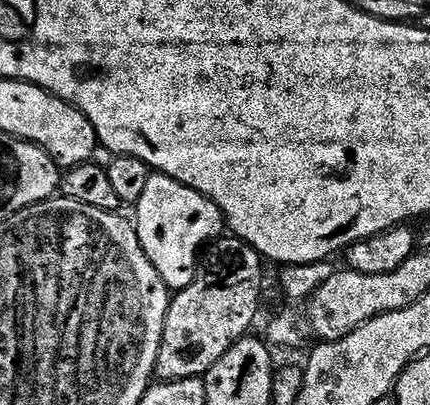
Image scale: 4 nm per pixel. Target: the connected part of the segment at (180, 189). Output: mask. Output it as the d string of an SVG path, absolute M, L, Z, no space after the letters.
M155 171L148 178L148 186L144 186L144 194L136 201L134 208L137 214L134 224L145 256L152 262L167 288L172 292L187 290L196 277L196 270L193 268L198 247L214 237L217 239L223 233L221 230L224 230L224 217L218 205L209 196L203 196L197 188L183 184L181 179Z

